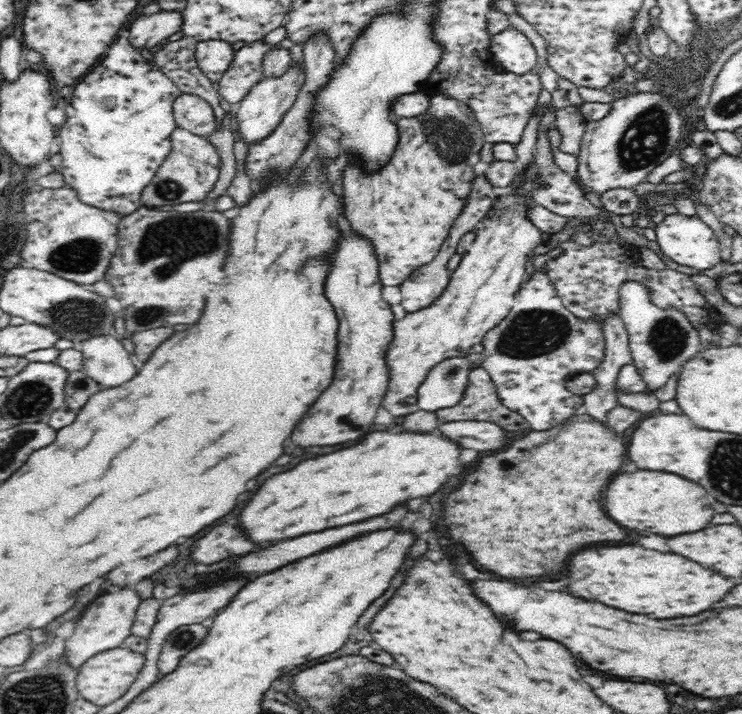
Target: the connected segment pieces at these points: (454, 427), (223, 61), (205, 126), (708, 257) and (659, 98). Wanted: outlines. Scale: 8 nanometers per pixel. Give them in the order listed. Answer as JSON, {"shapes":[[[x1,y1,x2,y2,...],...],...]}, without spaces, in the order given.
{"shapes":[[[452,421,440,426,440,434,470,450,498,450,506,444,506,434,491,422]],[[208,40,197,44,197,67,208,77,210,82,220,82,223,72,232,64,236,52,232,44,222,40]],[[181,94,173,103,175,126,206,137,216,130,218,120,214,108,204,98,194,94]],[[679,212,664,215,661,222,653,225,656,233,656,244,672,262,682,264,682,266,690,266,698,270,706,270,712,268,719,262,722,262,720,254,720,245,715,235,714,229,710,228,698,215,682,215]],[[632,91,628,98,614,100,613,109,601,120,587,122,585,134,581,139,579,154,576,155,578,166,573,181,585,194,602,196,604,192,614,188,633,189,642,184,642,180,657,166,660,166,676,148,682,132,682,120,678,115,679,101,666,98,662,94]]]}

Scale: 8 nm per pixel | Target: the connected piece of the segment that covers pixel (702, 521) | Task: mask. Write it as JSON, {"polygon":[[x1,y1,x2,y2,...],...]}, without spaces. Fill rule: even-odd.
{"polygon":[[642,468,614,476,604,494,604,508,612,520,632,530,650,530,664,536,706,528,714,516,710,506,712,498,700,484,672,472,648,472]]}

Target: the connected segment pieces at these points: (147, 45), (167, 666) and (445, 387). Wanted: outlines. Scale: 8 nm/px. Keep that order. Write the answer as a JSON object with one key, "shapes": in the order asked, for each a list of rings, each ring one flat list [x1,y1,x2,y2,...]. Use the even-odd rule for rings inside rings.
{"shapes":[[[160,9,159,13,149,17,138,17,130,26,130,36,127,39,132,49,138,53,149,50,162,40,180,32,182,28,181,13,168,13]],[[202,623,182,625,176,628,162,646,158,661,160,670,166,674,172,672,176,668,176,664,180,662,180,658,186,652,190,652,192,648,196,648,196,644,202,642,206,632,208,629,204,628]],[[453,356,432,367,418,390,420,410,436,412,454,406,462,398,472,367,467,356]]]}

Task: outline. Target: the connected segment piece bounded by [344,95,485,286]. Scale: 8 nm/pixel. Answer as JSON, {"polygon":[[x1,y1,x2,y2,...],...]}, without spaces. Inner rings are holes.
{"polygon":[[440,95,430,97,422,114,413,117,392,117,392,120,398,128,398,144,390,154,388,166,370,172,364,168,360,156,350,152,348,164,344,168,346,218,350,220,354,230,374,240,382,286,401,285,417,268,430,264,438,256,438,250,446,240,454,218,466,204,470,184,476,178,474,166,480,161,480,150,485,143,481,124,477,122,470,107]]}

